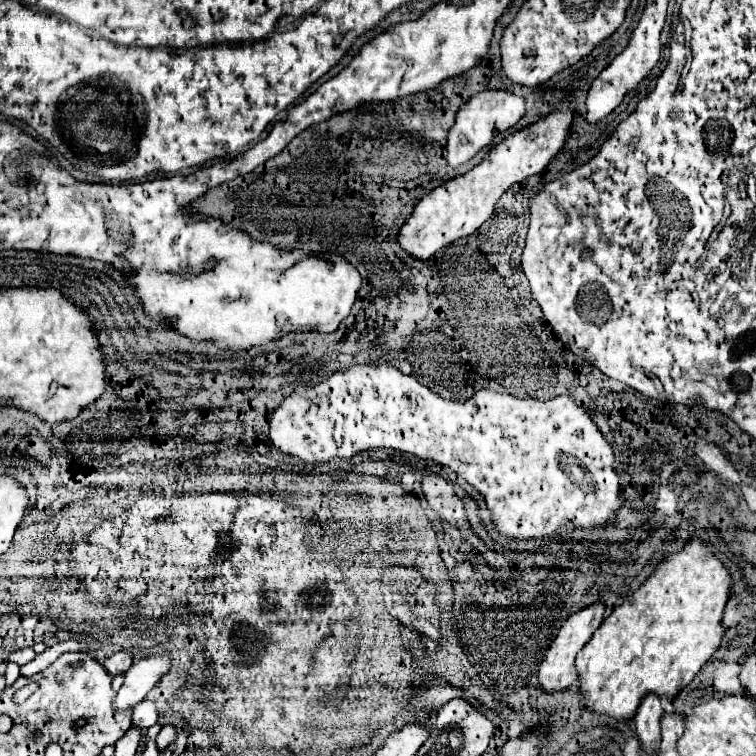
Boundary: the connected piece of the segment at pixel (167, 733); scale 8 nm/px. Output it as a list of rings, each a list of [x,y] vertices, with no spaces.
[[[165,725],[165,727],[159,731],[159,735],[157,735],[157,749],[159,749],[159,753],[163,753],[163,751],[175,741],[175,737],[177,737],[175,727],[173,727],[173,725]]]

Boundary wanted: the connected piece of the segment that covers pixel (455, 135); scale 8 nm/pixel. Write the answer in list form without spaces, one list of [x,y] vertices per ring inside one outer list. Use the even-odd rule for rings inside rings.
[[[483,89],[477,95],[473,95],[465,105],[459,107],[455,115],[455,123],[449,129],[447,137],[447,163],[451,167],[459,167],[465,161],[473,159],[477,151],[485,145],[491,143],[491,139],[505,131],[511,129],[525,113],[525,101],[523,97],[507,91],[507,89]]]

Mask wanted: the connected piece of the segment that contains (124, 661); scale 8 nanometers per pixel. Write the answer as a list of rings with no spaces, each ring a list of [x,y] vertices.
[[[121,651],[107,657],[103,667],[109,671],[109,675],[119,675],[119,673],[125,673],[131,667],[131,663],[133,663],[133,655],[127,651]]]

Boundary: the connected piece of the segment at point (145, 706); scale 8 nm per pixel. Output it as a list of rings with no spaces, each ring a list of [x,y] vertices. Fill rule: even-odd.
[[[143,699],[141,703],[137,703],[137,707],[133,707],[133,715],[131,715],[131,723],[139,729],[149,729],[151,725],[157,723],[157,705],[151,699]]]

